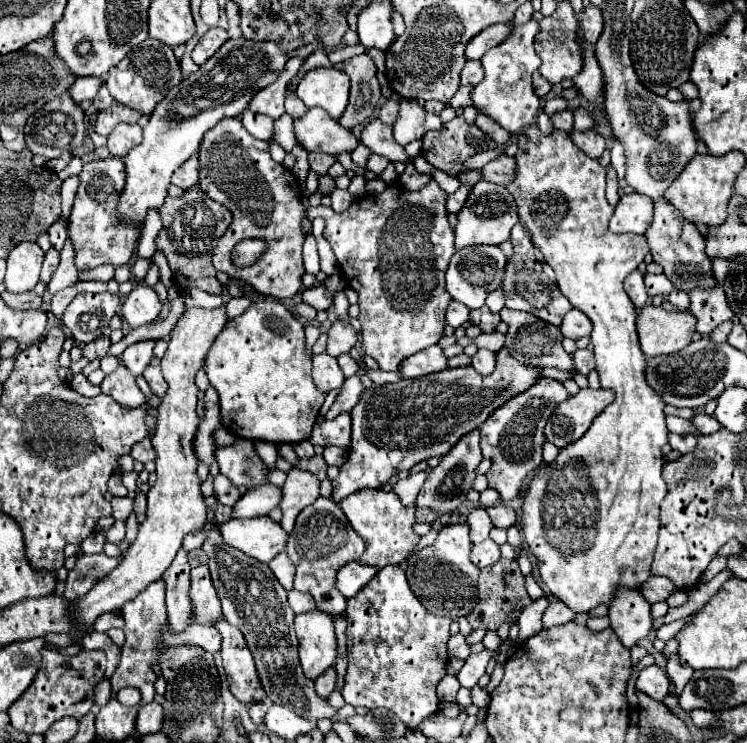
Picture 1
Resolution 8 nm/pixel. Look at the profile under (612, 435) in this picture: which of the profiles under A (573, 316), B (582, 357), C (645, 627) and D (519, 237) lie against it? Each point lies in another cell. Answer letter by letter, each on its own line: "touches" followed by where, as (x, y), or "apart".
A: touches (587, 318)
B: touches (594, 358)
C: touches (622, 588)
D: touches (531, 238)

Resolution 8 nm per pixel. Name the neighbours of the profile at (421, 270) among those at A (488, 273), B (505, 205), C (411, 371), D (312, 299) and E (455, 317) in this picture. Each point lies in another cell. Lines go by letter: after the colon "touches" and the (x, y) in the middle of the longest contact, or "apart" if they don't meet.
A: touches (444, 277)
B: touches (454, 239)
C: touches (413, 353)
D: touches (344, 276)
E: touches (445, 312)

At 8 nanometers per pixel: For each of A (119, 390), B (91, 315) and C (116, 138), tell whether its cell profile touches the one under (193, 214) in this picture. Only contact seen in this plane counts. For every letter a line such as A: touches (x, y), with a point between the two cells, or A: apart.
A: apart
B: apart
C: apart

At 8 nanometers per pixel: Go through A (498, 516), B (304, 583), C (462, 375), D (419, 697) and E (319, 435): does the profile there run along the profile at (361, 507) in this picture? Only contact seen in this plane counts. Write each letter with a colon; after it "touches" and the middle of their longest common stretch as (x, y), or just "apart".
A: apart
B: touches (353, 529)
C: touches (359, 491)
D: touches (391, 564)
E: apart

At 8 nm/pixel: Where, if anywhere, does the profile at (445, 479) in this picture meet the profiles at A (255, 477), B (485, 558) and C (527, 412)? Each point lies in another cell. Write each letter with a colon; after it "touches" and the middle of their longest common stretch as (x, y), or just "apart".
A: apart
B: apart
C: touches (479, 443)

